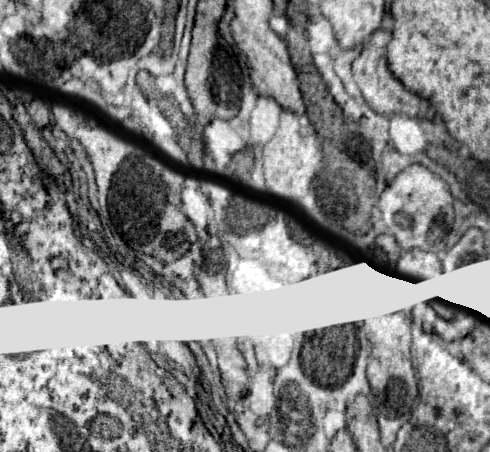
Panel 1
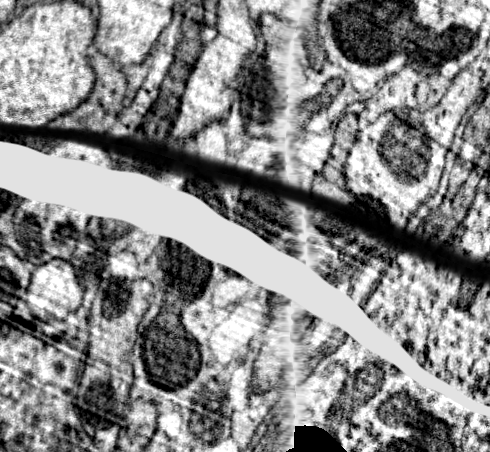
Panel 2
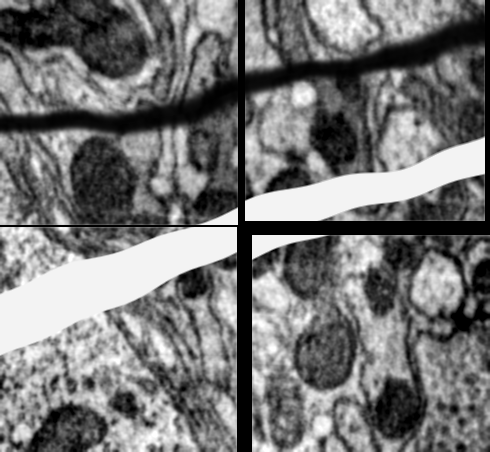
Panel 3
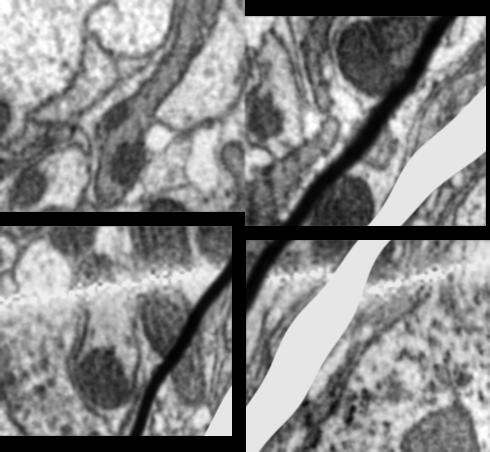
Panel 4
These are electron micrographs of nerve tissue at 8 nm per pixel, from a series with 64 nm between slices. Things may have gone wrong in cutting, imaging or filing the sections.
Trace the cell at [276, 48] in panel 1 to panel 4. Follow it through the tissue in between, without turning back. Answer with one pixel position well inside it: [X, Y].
[210, 83]

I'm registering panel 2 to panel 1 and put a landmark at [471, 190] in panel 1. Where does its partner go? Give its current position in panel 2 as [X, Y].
[0, 204]

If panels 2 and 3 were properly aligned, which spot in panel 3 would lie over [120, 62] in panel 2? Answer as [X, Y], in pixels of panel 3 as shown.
[356, 44]

